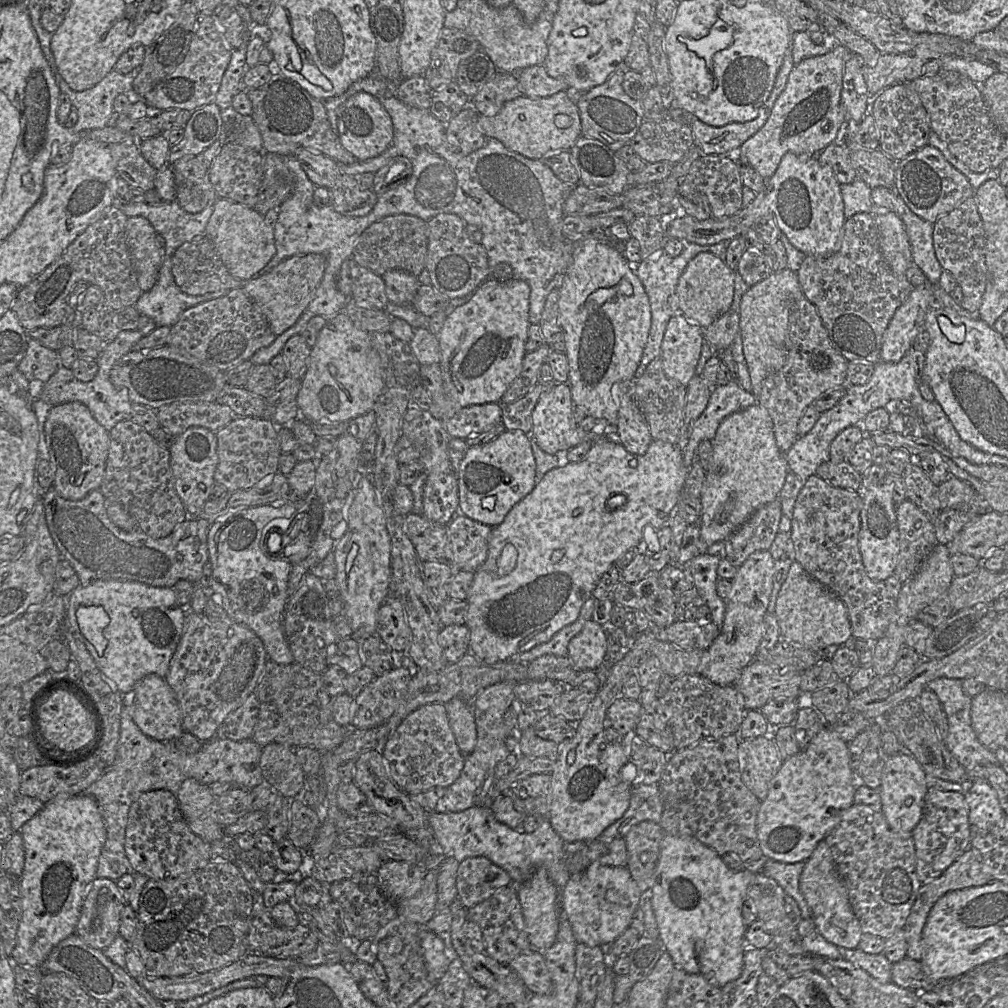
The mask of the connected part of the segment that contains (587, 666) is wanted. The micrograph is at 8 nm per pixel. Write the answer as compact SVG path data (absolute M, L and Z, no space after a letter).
M592 619L568 644L568 655L580 670L601 670L607 660L607 632Z

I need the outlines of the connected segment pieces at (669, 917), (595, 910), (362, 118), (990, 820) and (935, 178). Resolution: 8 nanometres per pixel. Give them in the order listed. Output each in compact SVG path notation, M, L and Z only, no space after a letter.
M664 835L661 851L652 876L652 907L659 929L659 940L676 967L688 973L702 974L722 988L737 979L743 968L746 949L746 925L742 918L743 902L753 874L760 871L730 869L715 850L689 835Z
M593 862L582 872L571 874L562 890L561 902L575 941L590 947L613 943L630 927L641 894L626 865L606 866Z
M366 92L349 97L339 109L338 136L342 147L355 157L365 161L385 151L393 140L392 120L382 102Z
M985 779L969 782L965 794L969 807L969 823L971 828L989 832L994 827L1002 827L1006 818L999 804L996 791Z
M929 144L898 162L894 189L913 213L931 223L935 223L975 193L967 177Z

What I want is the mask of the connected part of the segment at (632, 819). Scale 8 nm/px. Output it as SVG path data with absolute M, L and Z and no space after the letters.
M640 784L632 788L630 804L624 815L607 827L599 840L611 841L614 838L625 838L629 830L642 821L661 821L664 811L660 796L659 784Z

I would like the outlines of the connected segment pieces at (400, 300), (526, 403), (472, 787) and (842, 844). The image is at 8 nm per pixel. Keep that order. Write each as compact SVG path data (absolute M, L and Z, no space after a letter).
M389 270L382 276L388 301L403 306L412 306L421 285L418 277L403 270Z
M557 382L536 384L524 397L510 404L502 404L502 423L506 430L521 430L531 437L532 412L540 396L552 388Z
M503 681L482 690L471 702L473 709L477 741L474 750L464 757L463 769L457 780L446 788L445 794L438 800L434 812L453 813L461 812L473 806L489 807L489 790L497 780L495 776L496 765L503 761L510 751L506 747L505 728L503 716L512 705L515 698L515 682Z
M852 804L824 840L830 849L836 871L847 888L851 907L862 932L887 939L894 932L904 929L922 884L916 874L913 836L901 837L894 832L881 811L875 811L865 804Z

